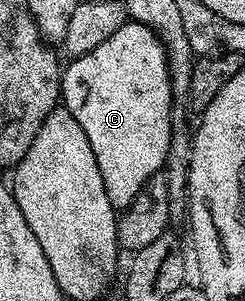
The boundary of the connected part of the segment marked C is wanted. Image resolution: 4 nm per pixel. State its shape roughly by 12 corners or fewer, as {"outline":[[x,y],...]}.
{"outline":[[129,20],[63,67],[112,207],[165,169],[168,54]]}

